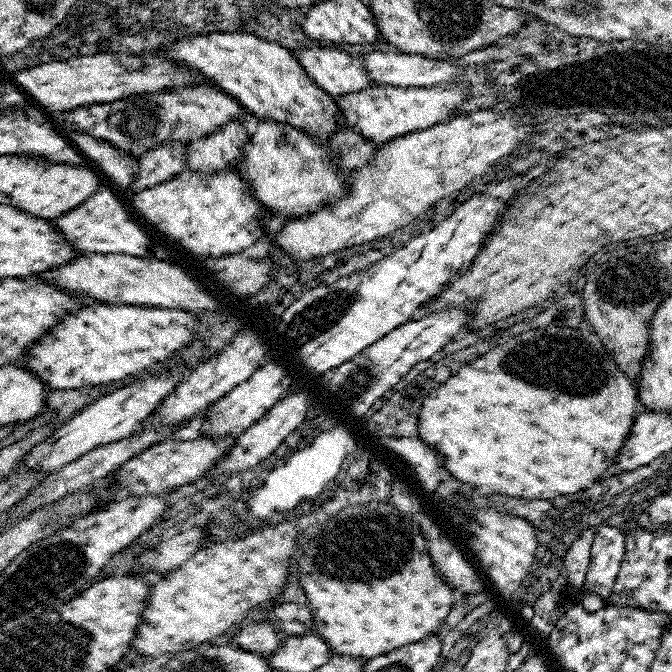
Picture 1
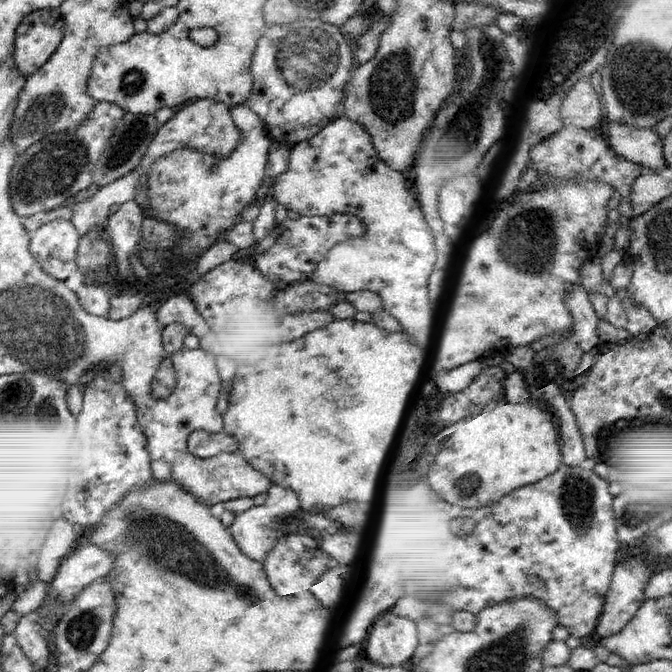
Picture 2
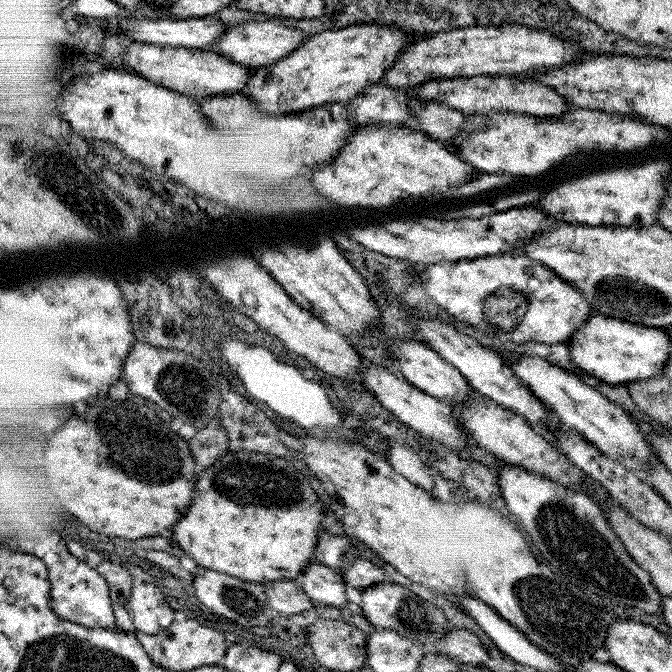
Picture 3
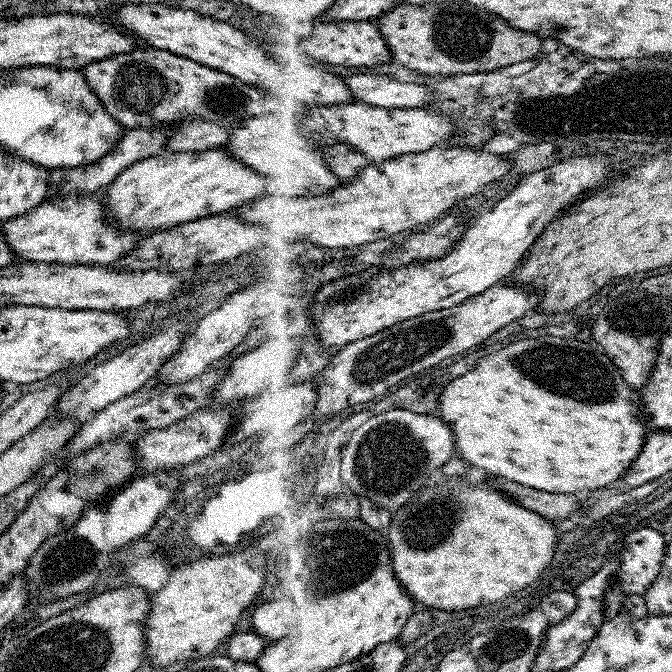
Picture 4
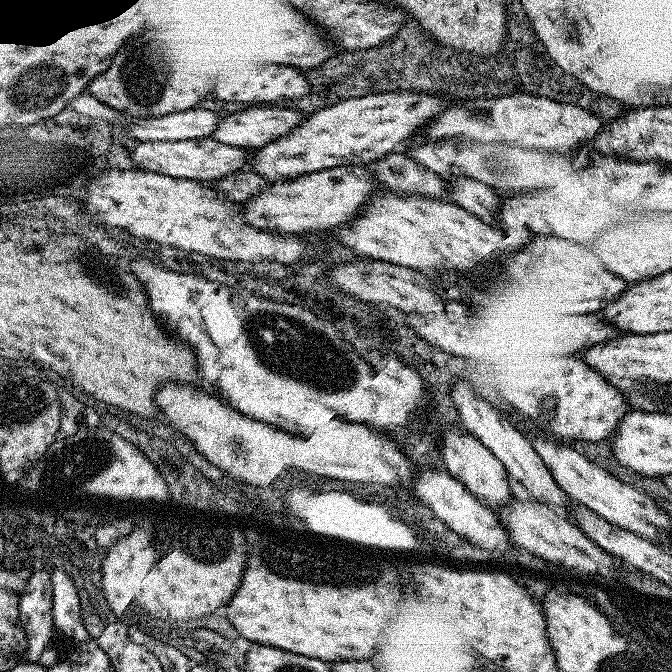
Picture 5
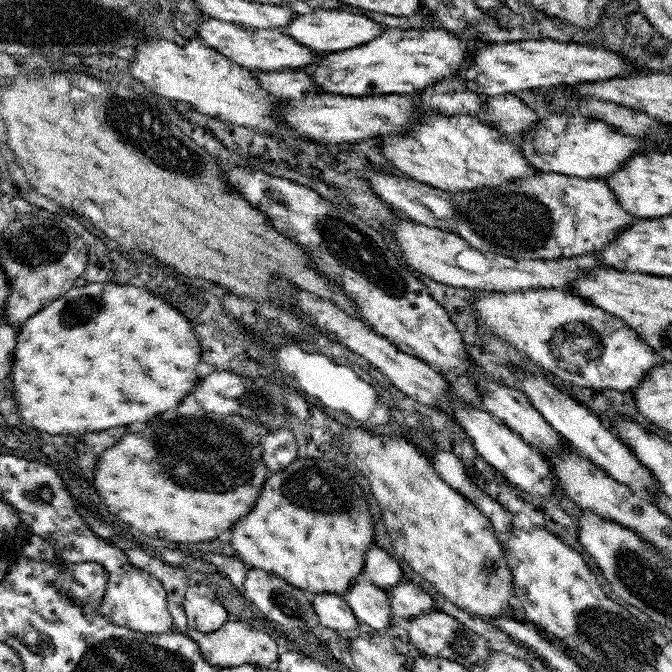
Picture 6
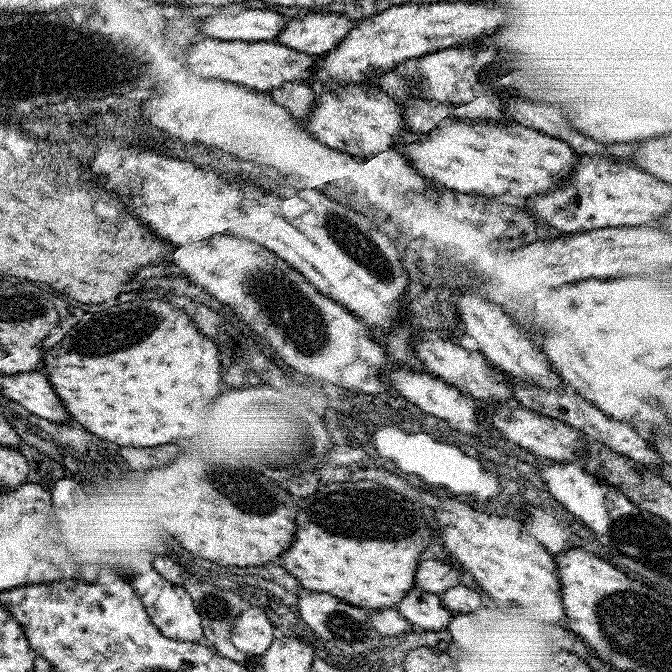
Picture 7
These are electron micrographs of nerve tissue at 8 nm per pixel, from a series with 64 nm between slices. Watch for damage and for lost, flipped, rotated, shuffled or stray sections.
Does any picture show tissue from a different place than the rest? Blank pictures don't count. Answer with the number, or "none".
2

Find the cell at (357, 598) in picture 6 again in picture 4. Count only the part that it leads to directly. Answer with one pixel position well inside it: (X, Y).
(287, 656)

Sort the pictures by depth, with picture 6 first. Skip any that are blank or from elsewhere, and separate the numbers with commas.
6, 3, 5, 1, 7, 4

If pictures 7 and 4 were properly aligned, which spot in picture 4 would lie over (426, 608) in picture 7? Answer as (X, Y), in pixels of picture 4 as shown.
(288, 652)

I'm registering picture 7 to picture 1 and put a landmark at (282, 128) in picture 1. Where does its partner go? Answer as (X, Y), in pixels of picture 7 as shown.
(354, 86)

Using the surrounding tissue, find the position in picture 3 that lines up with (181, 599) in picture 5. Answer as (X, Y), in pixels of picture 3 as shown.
(129, 518)

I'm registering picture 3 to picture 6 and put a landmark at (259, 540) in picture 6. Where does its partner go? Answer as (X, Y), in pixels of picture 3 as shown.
(194, 535)

